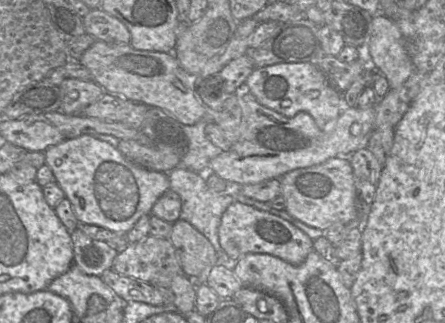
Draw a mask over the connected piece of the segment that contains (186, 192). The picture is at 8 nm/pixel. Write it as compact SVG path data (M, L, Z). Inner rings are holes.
M176 167L167 175L170 180L170 189L179 194L181 199L180 219L191 224L212 243L218 254L218 265L233 269L236 260L229 258L221 249L218 229L223 213L230 204L236 202L234 197L228 193L213 192L206 184L205 173L197 173Z

